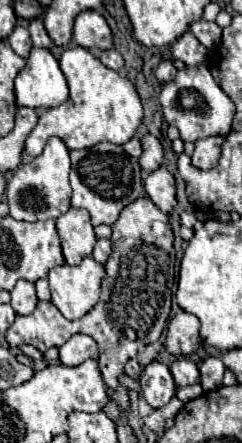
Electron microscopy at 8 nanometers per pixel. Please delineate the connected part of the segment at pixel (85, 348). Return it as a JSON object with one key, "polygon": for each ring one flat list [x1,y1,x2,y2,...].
{"polygon":[[74,334,62,348,60,348,60,362,66,366,78,366,88,358,98,358,96,342,86,334]]}

